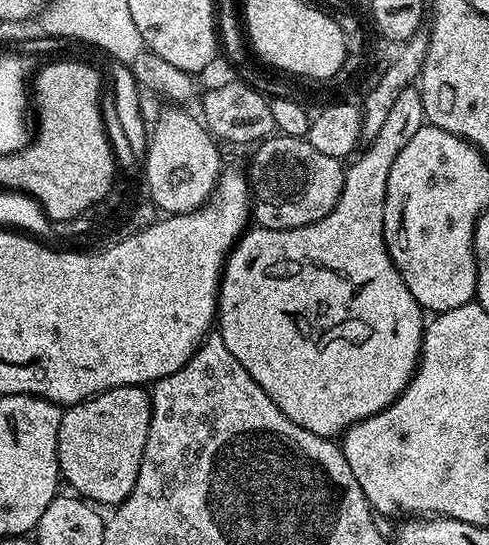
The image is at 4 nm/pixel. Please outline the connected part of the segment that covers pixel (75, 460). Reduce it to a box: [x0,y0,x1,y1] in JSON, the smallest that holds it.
[58,384,151,505]

